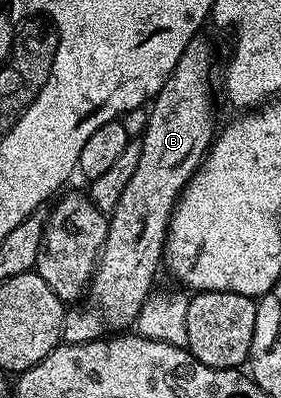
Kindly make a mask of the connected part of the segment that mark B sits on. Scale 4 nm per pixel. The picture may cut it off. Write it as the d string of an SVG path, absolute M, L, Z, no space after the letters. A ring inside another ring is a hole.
M197 36L185 52L181 52L177 68L173 68L161 92L151 99L147 112L147 127L139 142L141 161L129 184L125 184L117 208L109 211L105 244L91 278L89 293L82 304L63 311L61 339L66 345L85 344L130 327L154 289L153 278L165 254L171 213L213 141L211 50L202 42L202 37Z

